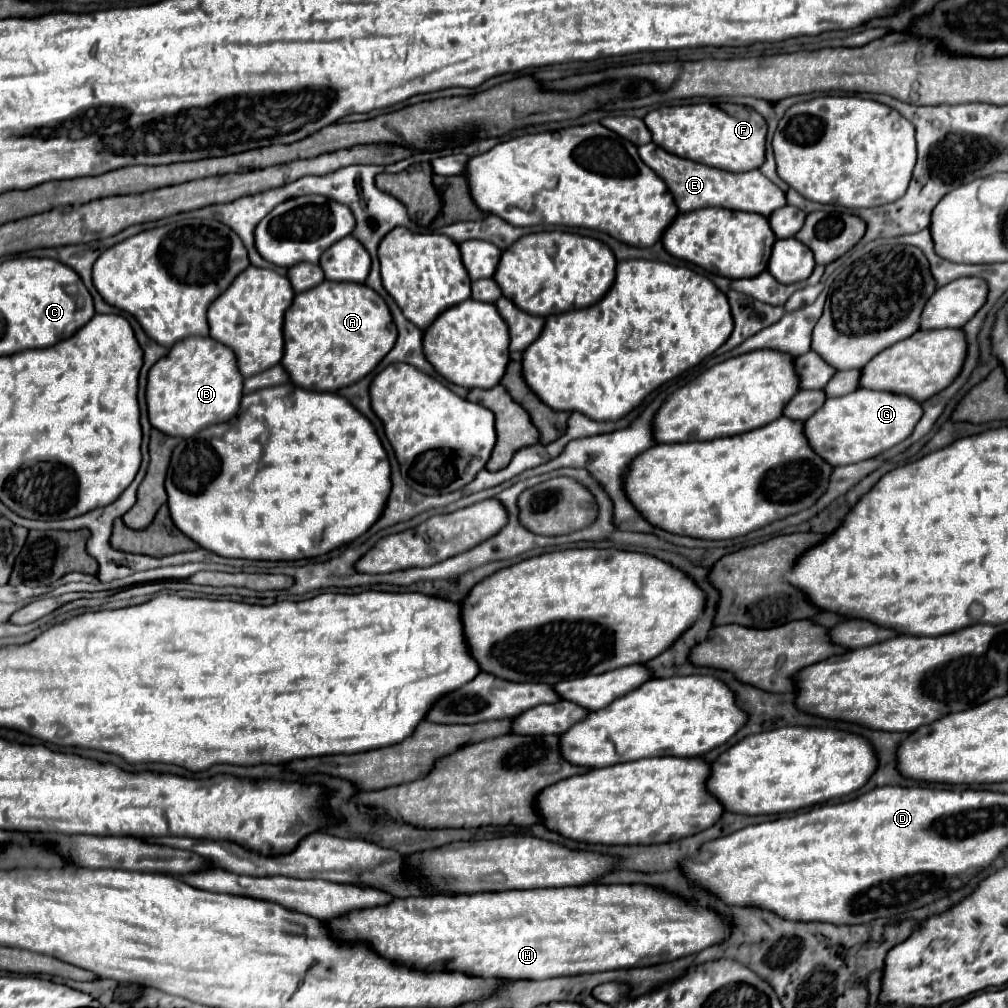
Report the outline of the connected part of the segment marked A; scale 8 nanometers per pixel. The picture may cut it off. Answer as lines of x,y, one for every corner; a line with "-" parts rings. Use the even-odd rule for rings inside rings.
325,280
295,296
285,314
283,334
285,354
281,366
289,372
291,382
307,390
337,392
375,370
395,346
397,326
385,300
365,284

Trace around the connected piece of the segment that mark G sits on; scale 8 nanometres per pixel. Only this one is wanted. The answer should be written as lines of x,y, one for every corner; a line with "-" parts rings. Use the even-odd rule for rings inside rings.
861,388
845,396
827,398
825,406
805,422
805,436
813,450
831,462
831,466
845,466
879,456
903,442
919,420
921,404
911,396

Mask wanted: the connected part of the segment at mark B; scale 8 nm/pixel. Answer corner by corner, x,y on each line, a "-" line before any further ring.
191,336
181,342
177,342
167,356
163,356
151,370
149,370
149,382
147,382
147,408
149,408
149,422
153,428
161,430
169,436
189,438
197,434
197,430
203,430
205,426
227,422
237,414
243,398
243,376
237,370
237,358
233,350
229,350
225,344
213,340
213,338
201,338

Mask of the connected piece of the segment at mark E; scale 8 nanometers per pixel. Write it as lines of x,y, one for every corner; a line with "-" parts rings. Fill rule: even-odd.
653,142
641,146
639,156
667,184
667,190
673,194
673,200
679,212
689,212
689,210
707,208
707,206
721,206
729,210
743,210
743,212
769,216
773,210
787,204
783,190
779,190
771,180
767,180
759,170
733,174
719,168
709,168
705,164
685,160
675,154
667,154
663,148
655,146

